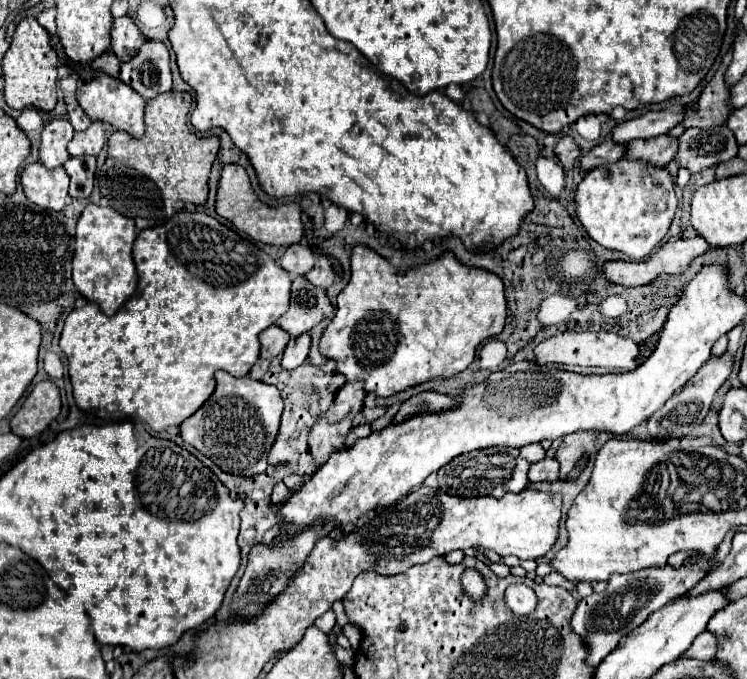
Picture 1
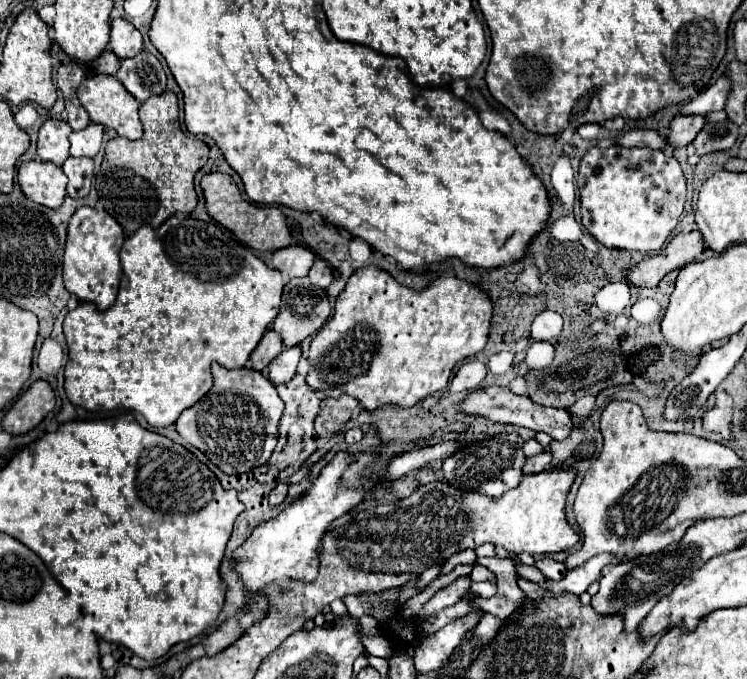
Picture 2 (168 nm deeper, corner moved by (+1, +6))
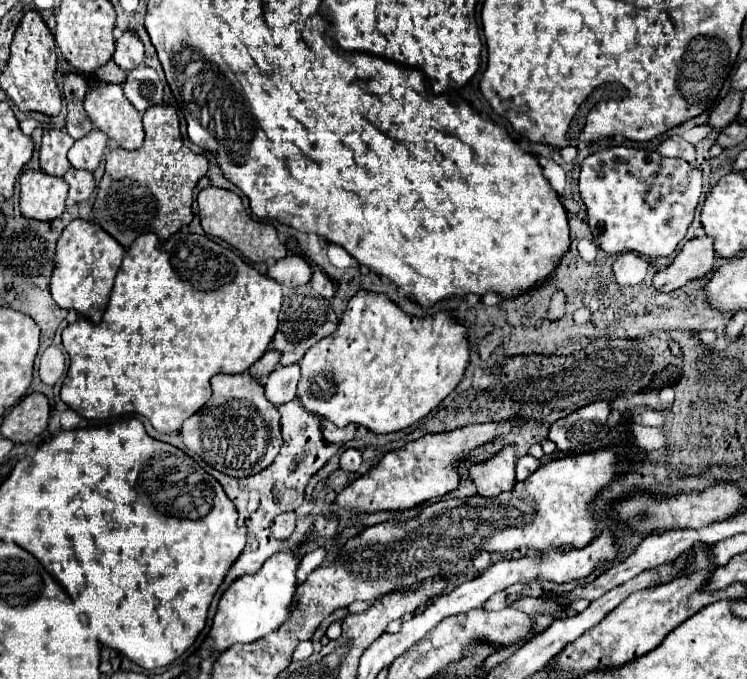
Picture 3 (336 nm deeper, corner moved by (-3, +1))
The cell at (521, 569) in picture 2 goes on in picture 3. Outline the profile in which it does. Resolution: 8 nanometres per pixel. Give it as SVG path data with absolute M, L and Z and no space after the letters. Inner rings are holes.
M499 591L488 599L482 609L487 611L499 611L507 607L507 594L505 591Z

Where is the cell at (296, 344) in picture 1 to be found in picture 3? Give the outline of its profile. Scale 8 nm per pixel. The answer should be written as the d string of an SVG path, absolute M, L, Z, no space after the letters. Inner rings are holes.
M299 364L291 366L279 366L269 376L267 382L263 380L265 396L273 406L281 406L285 402L291 402L297 396L297 384L299 384Z

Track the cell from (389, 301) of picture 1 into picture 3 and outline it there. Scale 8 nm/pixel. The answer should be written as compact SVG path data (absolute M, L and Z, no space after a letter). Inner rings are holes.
M357 292L339 322L335 336L323 338L305 352L301 366L301 382L297 398L301 406L335 426L363 426L375 434L391 434L425 418L439 402L459 384L469 362L467 328L447 312L437 312L429 318L411 318L385 294Z

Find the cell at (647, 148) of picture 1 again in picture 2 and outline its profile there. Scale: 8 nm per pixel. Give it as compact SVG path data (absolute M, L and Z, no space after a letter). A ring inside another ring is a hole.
M677 115L669 123L669 133L665 135L665 139L673 149L687 147L703 125L705 125L705 117L701 115Z

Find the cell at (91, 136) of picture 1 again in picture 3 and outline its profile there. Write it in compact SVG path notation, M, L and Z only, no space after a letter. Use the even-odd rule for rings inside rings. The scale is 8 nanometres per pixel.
M93 128L87 136L75 140L75 144L69 150L69 164L77 170L95 172L95 168L103 158L105 144L107 144L107 134Z

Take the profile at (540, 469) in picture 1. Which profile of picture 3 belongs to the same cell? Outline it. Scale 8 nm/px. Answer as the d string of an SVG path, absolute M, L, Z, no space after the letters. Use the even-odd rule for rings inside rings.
M523 456L523 458L519 458L517 460L517 464L515 464L515 472L517 472L517 480L525 480L531 472L535 472L537 468L539 468L539 460L535 460L533 456Z

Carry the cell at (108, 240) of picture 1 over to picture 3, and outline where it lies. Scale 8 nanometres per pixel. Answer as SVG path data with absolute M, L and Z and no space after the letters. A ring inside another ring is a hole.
M73 220L59 236L55 248L55 268L49 282L55 304L65 310L75 310L93 324L99 324L109 302L113 280L121 266L123 254L123 246L113 240L113 236L107 236L103 228L85 220Z

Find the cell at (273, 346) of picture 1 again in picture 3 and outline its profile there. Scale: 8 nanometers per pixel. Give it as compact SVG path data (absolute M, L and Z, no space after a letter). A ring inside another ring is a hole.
M269 350L269 352L265 352L265 356L261 356L251 368L249 368L249 374L255 378L255 380L263 380L265 376L269 376L273 370L275 370L275 366L279 364L279 352L275 352L275 350Z

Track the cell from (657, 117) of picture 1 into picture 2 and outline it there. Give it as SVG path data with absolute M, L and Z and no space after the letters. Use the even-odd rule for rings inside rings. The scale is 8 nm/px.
M721 77L715 85L701 91L695 99L683 103L679 113L681 115L705 115L705 113L711 113L711 111L721 111L725 107L729 85L731 85L729 79Z

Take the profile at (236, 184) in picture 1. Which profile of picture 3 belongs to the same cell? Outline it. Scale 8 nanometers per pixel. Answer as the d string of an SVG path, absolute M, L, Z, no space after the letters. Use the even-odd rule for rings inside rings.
M209 186L199 192L197 204L199 204L199 218L201 218L201 226L203 226L205 234L225 240L229 246L237 248L251 262L265 262L269 258L279 260L287 254L285 246L277 238L277 230L267 222L259 222L259 220L249 218L249 214L243 208L241 198L235 192Z

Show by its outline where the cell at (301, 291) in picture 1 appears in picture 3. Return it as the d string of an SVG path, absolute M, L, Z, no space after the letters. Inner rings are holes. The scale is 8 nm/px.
M299 286L299 288L291 290L289 294L285 294L281 314L279 314L279 328L271 342L273 350L277 350L281 354L279 366L297 364L303 358L305 350L311 348L313 344L317 344L321 338L331 336L337 330L337 324L339 324L339 320L331 308L331 302L317 296L309 286Z

